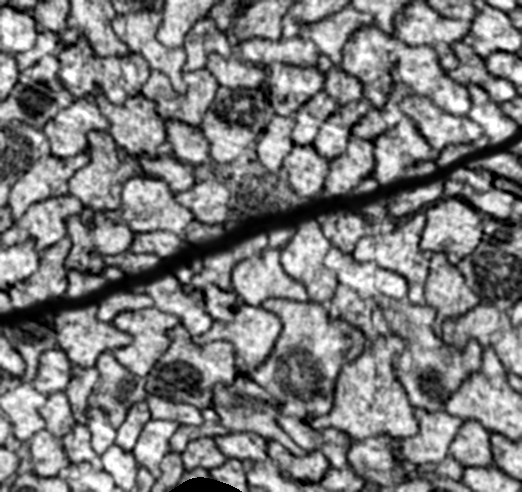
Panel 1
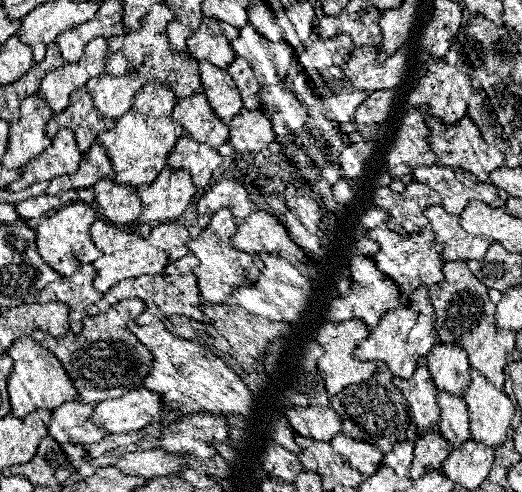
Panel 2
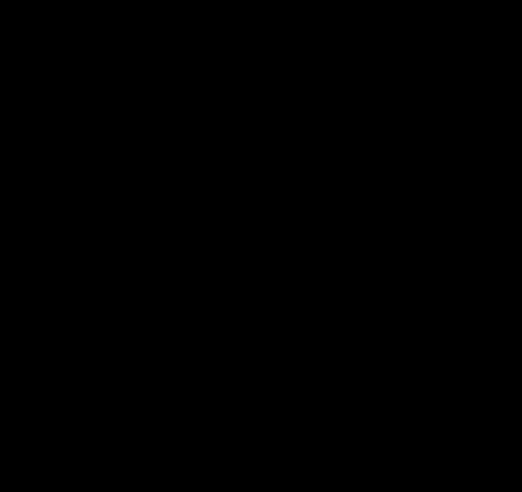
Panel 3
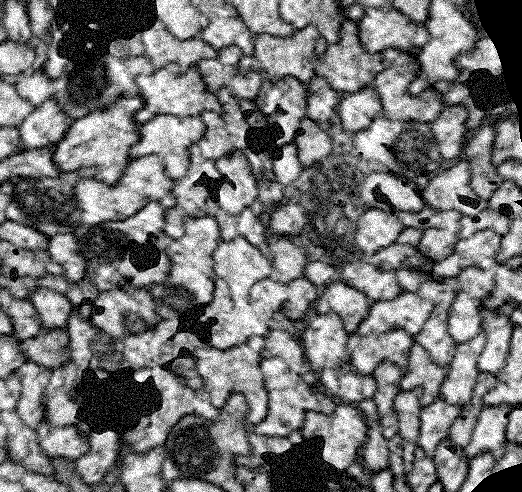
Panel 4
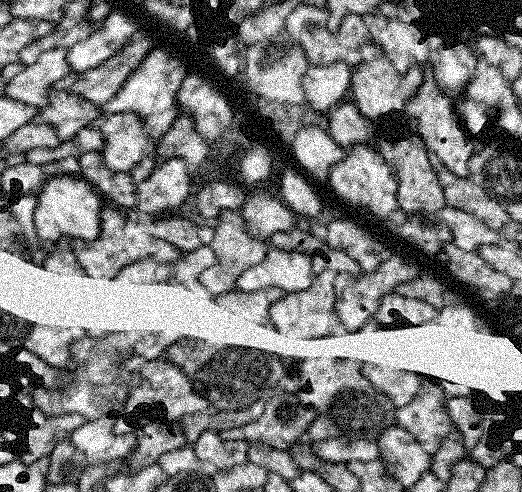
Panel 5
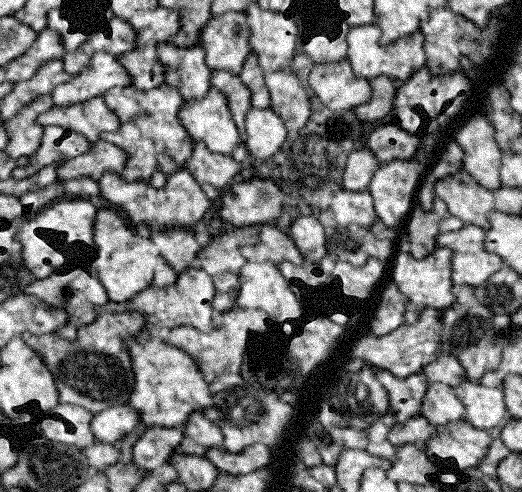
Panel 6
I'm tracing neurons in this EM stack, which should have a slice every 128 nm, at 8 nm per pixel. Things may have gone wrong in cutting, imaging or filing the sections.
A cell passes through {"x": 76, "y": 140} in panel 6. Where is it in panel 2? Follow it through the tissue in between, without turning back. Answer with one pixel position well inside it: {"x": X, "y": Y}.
{"x": 63, "y": 156}

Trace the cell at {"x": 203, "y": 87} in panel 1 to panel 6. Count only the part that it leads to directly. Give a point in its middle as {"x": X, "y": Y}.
{"x": 368, "y": 60}

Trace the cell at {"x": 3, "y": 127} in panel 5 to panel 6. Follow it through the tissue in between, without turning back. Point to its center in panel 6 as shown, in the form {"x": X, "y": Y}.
{"x": 25, "y": 135}

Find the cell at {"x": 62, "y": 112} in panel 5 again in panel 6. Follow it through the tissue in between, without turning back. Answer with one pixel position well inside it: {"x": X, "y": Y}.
{"x": 93, "y": 117}

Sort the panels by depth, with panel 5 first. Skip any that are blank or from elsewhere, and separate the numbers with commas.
5, 1, 4, 2, 6

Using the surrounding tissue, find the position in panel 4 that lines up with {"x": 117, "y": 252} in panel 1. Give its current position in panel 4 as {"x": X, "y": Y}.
{"x": 235, "y": 97}

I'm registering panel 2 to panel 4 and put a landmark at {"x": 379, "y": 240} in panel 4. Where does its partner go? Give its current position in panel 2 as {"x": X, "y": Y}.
{"x": 237, "y": 137}

